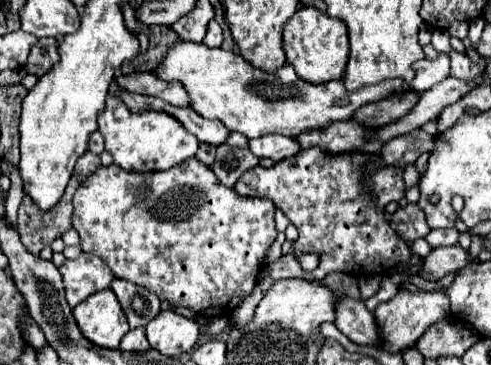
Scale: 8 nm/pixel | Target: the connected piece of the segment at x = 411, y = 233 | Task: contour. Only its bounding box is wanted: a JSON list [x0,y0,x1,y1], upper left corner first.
[392,203,430,243]

